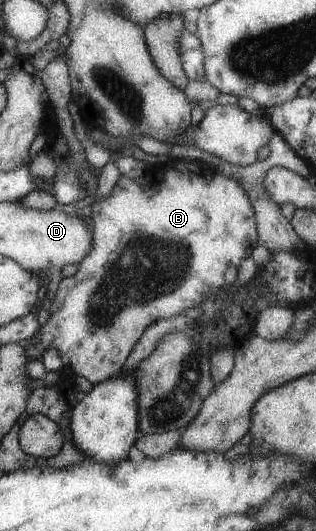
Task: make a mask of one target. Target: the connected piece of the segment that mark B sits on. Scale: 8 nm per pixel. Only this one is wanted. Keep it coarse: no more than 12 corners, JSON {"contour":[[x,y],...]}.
{"contour":[[175,159],[94,199],[93,250],[26,347],[88,387],[238,284],[235,179]]}

